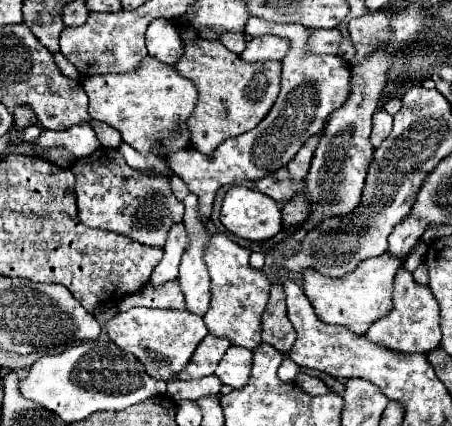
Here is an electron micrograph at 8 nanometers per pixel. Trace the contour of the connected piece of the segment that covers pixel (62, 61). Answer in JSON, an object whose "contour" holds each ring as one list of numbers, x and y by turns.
{"contour":[[60,52,54,54,54,60,56,60,56,64,58,64,58,68,60,68,60,72,62,72,64,76,68,76,68,78,72,78,72,80,80,80,80,78,82,78,82,74,74,68,74,64,70,64]]}

